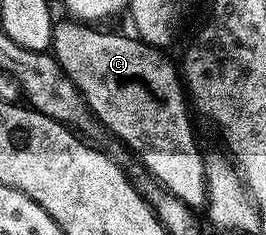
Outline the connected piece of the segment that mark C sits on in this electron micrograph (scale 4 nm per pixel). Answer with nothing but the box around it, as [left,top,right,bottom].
[50,20,208,208]

